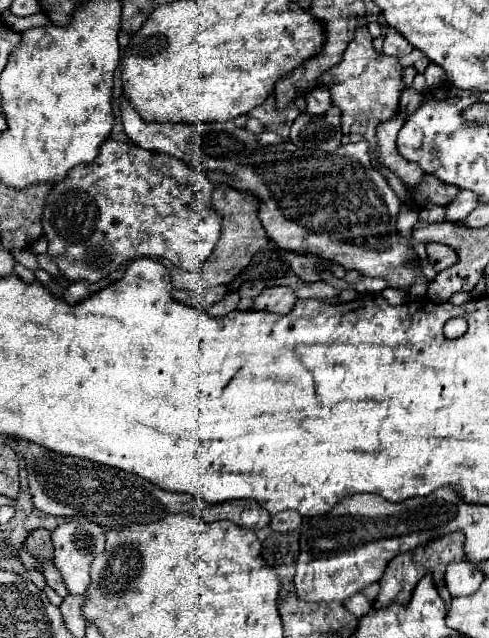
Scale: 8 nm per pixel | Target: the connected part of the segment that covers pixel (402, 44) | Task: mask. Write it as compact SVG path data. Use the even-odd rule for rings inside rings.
M389 29L385 35L385 45L383 45L383 53L385 55L393 55L393 57L403 57L407 53L411 53L413 47L409 45L409 41L397 31L397 29Z

